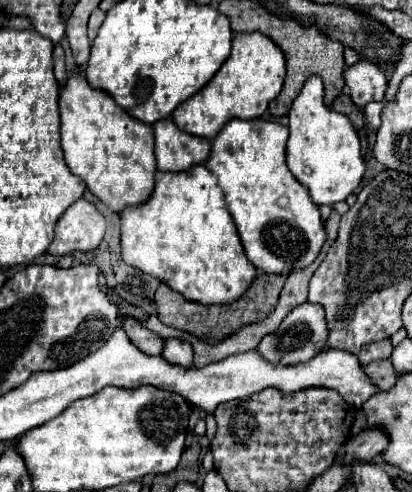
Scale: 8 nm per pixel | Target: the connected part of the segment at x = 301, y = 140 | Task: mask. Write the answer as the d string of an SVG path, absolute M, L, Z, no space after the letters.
M312 75L288 111L290 137L286 143L286 165L308 189L308 195L316 205L334 205L354 193L366 167L360 151L360 139L352 123L346 115L328 109L322 99L322 79Z

